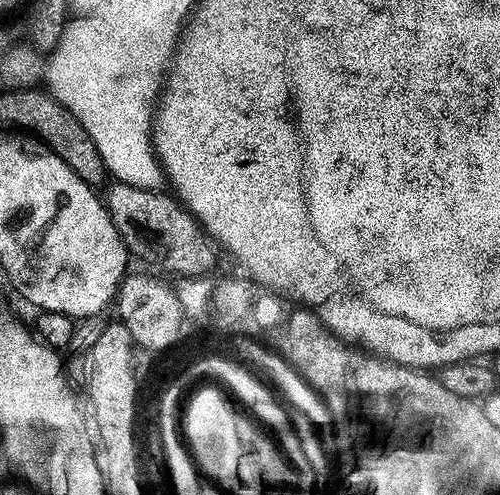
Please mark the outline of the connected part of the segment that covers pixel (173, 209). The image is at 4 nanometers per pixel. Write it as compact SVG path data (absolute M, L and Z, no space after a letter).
M117 182L107 183L105 188L104 203L110 211L110 221L120 229L131 253L139 252L146 260L159 260L183 277L201 277L206 272L205 268L214 260L215 245L173 195Z

